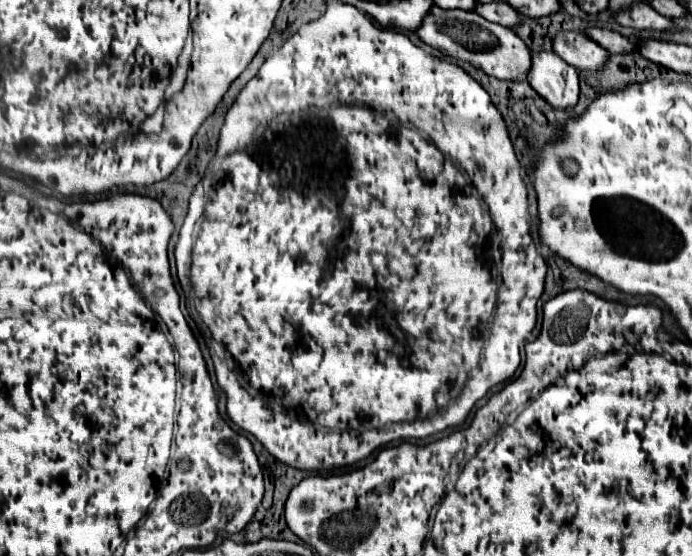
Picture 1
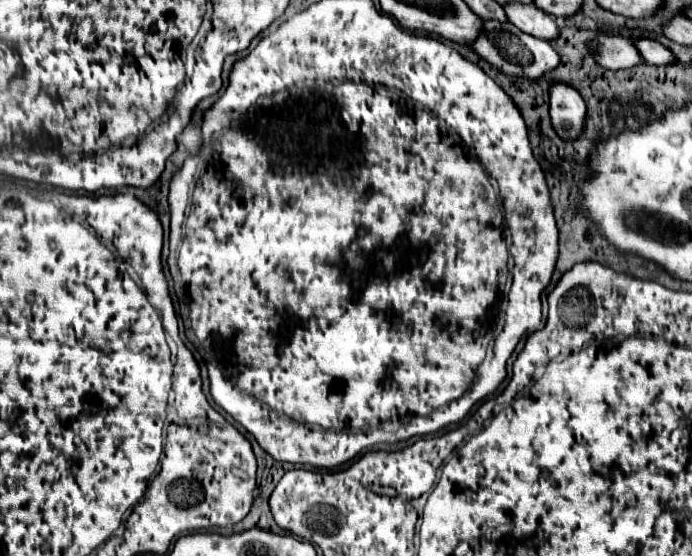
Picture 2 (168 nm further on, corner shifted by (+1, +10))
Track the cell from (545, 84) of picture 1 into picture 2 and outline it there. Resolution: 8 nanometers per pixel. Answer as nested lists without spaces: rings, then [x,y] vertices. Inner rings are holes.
[[[568,83],[550,85],[550,119],[562,139],[578,137],[584,127],[586,105],[582,95]]]

